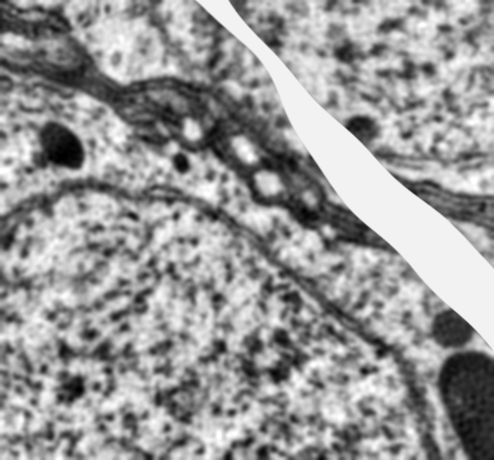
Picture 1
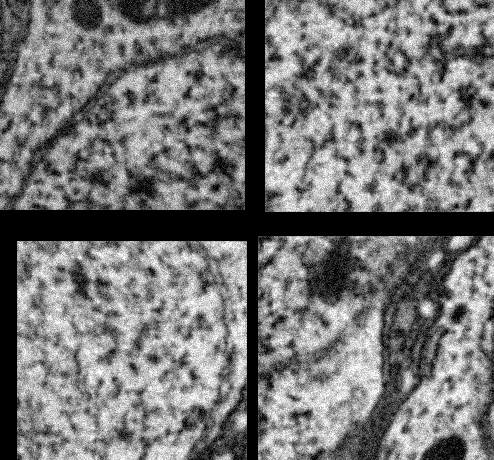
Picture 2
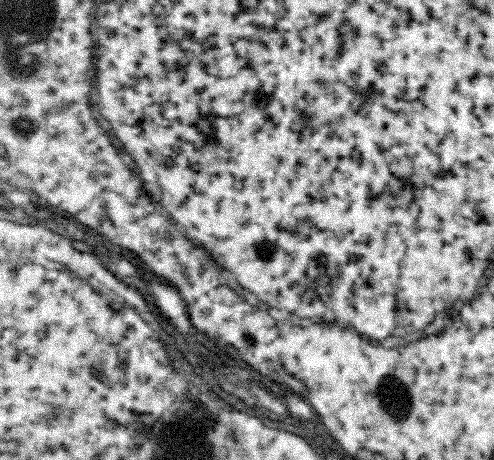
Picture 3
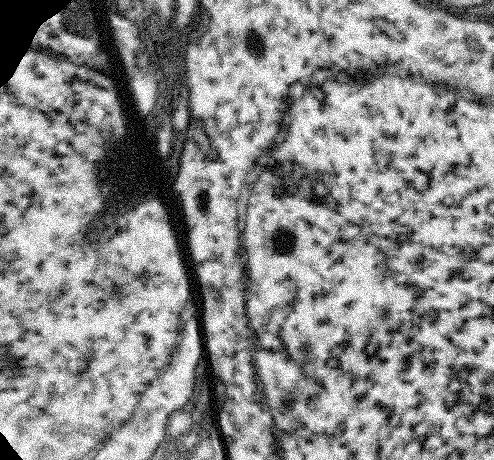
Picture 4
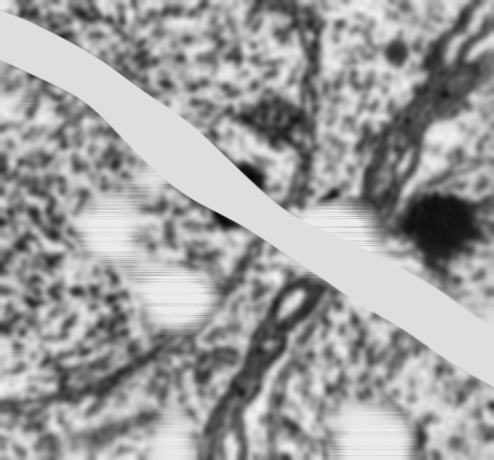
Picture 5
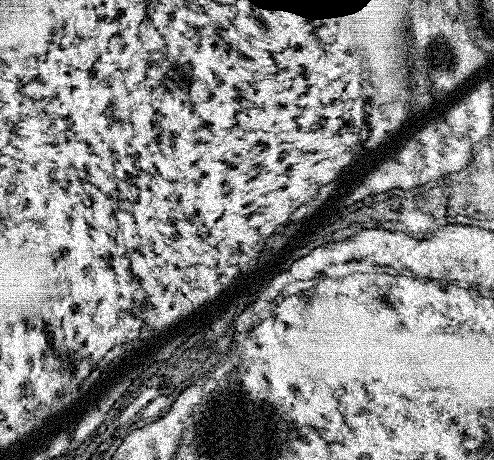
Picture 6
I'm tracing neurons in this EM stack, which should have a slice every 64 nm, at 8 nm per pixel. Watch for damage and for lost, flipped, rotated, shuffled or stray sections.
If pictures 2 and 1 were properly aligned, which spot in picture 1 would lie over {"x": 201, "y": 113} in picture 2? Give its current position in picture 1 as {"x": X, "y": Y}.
{"x": 357, "y": 431}

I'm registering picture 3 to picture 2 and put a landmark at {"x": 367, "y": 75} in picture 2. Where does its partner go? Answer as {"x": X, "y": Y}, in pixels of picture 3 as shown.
{"x": 314, "y": 202}

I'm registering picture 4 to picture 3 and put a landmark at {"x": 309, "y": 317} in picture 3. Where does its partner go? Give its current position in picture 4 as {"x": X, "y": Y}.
{"x": 262, "y": 164}

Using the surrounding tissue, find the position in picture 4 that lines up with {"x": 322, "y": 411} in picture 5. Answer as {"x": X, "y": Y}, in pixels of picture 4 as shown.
{"x": 129, "y": 338}

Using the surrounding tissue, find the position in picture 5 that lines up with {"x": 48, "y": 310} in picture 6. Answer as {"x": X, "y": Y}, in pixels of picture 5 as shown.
{"x": 262, "y": 19}

